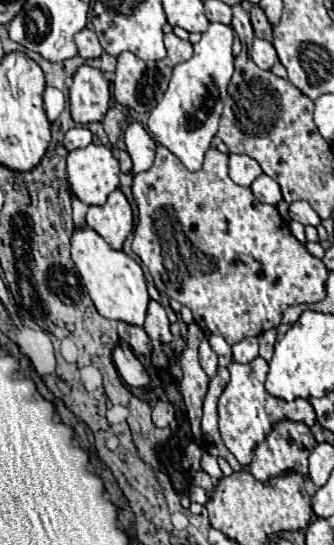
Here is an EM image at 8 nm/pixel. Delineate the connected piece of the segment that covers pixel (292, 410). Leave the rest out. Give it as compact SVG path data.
M256 357L248 365L240 365L240 363L232 361L228 365L228 371L230 371L230 381L218 399L218 423L220 423L220 433L222 433L224 445L240 461L240 465L250 463L254 447L266 439L266 435L270 433L272 425L278 419L286 417L286 419L294 419L294 421L304 421L308 427L312 427L316 423L316 413L314 413L312 405L308 403L308 399L298 397L296 401L288 403L284 399L272 397L264 389L266 361L262 357Z

